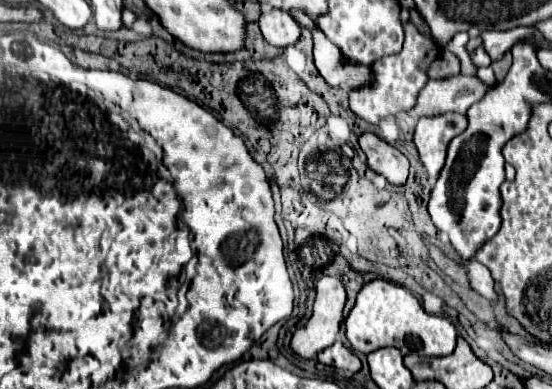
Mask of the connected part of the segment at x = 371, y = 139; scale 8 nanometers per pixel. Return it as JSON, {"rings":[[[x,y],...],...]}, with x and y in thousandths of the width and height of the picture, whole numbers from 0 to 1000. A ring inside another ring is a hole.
{"rings":[[[668,339],[650,350],[650,375],[661,391],[665,422],[676,442],[697,452],[716,478],[734,473],[741,452],[741,411],[719,380]]]}

